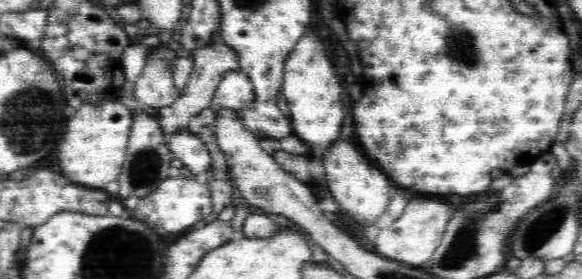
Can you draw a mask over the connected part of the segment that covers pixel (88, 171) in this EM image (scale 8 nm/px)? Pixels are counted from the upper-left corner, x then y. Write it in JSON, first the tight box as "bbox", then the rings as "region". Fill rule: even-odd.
{"bbox":[57,99,134,188],"region":[[[107,99],[99,105],[81,106],[71,114],[67,122],[67,132],[57,146],[61,172],[71,182],[88,188],[102,188],[107,182],[117,180],[121,166],[126,162],[128,138],[134,114],[120,101]]]}

